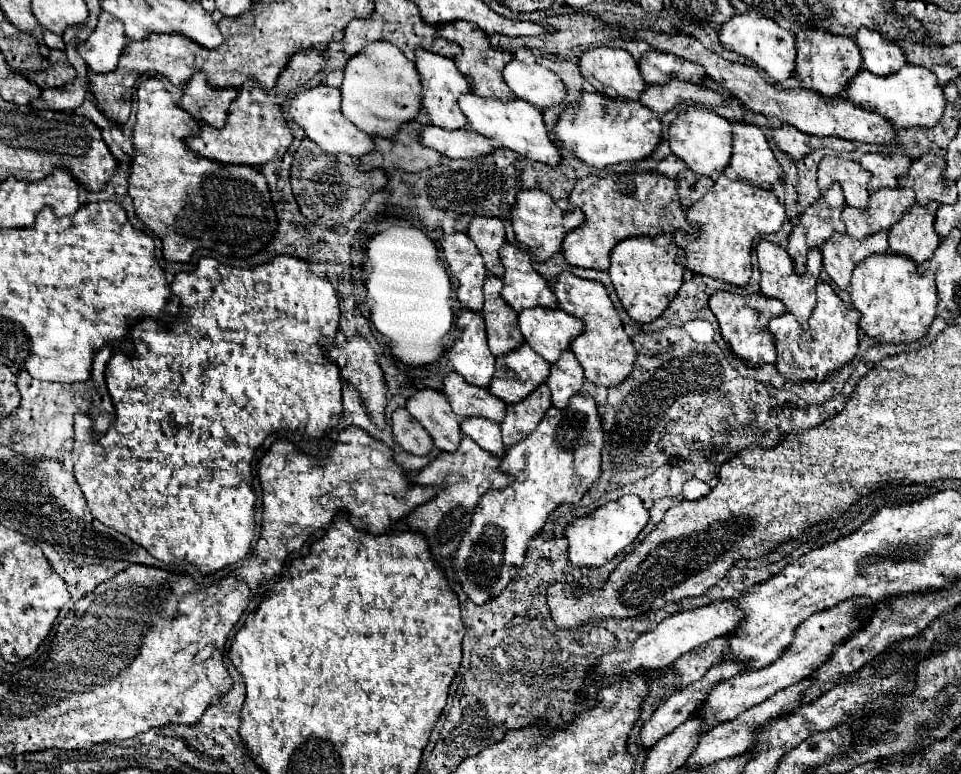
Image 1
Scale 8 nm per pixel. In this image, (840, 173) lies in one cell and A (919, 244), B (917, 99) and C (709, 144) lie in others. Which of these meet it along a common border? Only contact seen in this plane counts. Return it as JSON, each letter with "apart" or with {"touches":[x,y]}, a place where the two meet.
{"A":"apart","B":"apart","C":"apart"}

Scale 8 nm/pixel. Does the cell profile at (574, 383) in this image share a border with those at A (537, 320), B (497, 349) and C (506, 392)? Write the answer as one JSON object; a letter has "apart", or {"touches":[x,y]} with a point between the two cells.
{"A":{"touches":[560,355]},"B":"apart","C":{"touches":[548,373]}}

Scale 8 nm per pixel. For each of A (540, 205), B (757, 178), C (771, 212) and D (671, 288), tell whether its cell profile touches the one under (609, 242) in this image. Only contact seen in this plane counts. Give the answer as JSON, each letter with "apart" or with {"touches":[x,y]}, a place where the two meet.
{"A":{"touches":[573,228]},"B":"apart","C":{"touches":[692,222]},"D":{"touches":[633,236]}}

